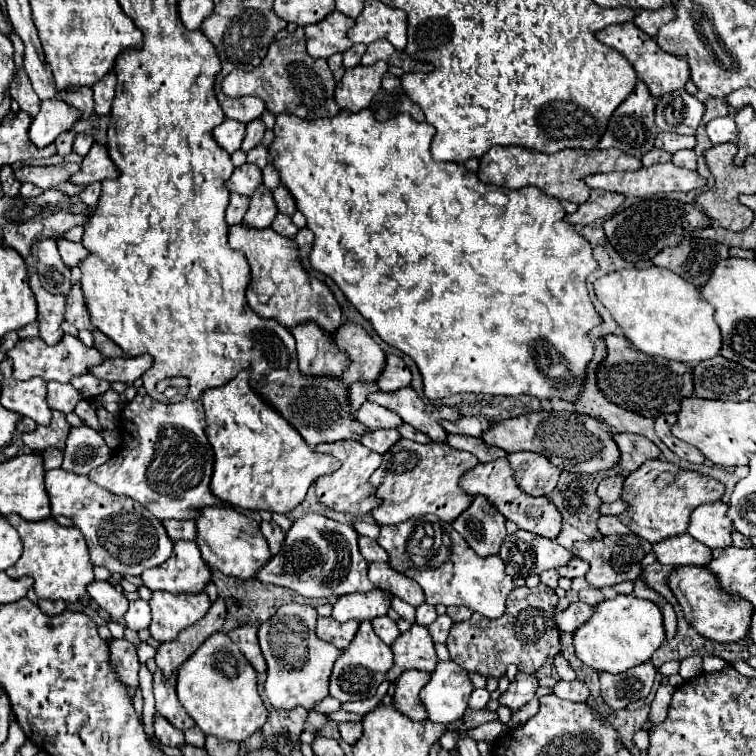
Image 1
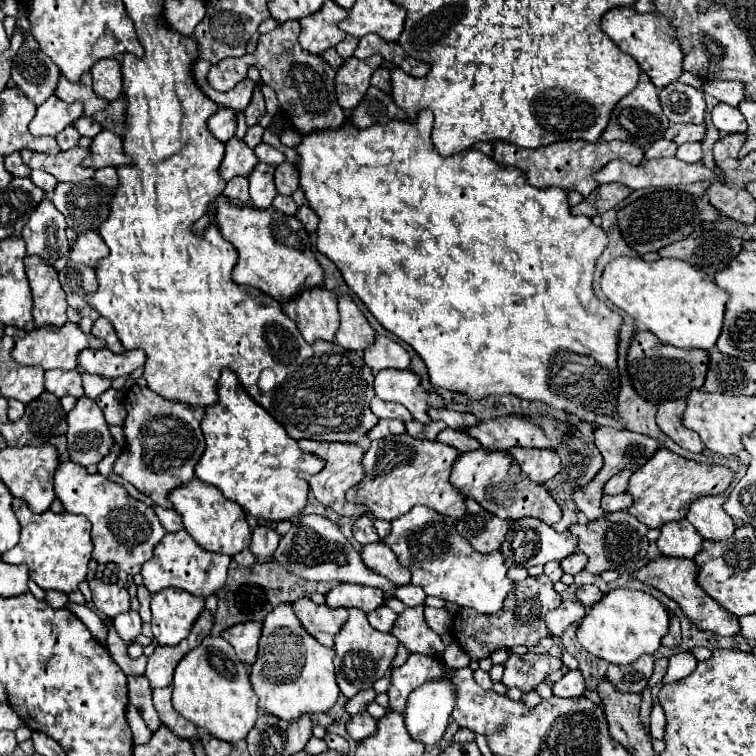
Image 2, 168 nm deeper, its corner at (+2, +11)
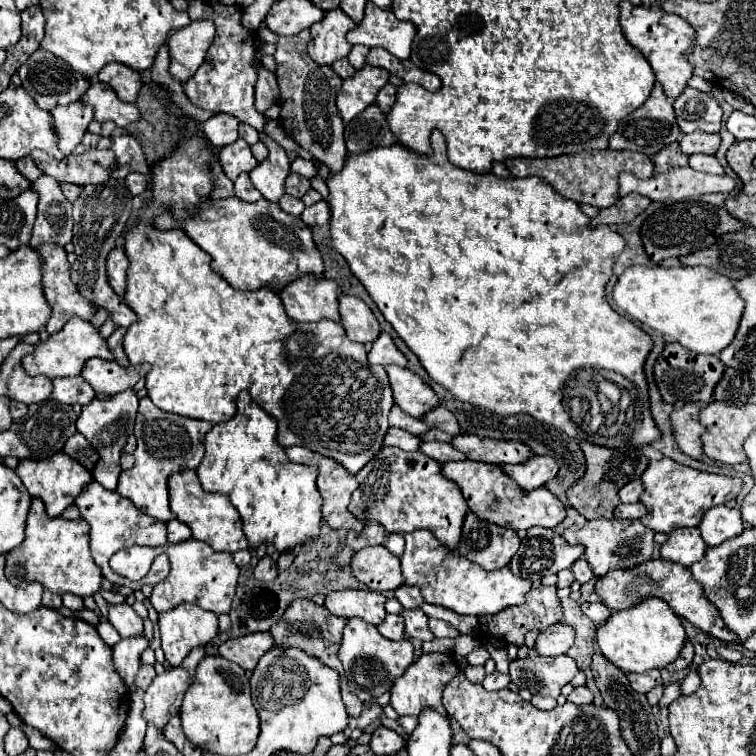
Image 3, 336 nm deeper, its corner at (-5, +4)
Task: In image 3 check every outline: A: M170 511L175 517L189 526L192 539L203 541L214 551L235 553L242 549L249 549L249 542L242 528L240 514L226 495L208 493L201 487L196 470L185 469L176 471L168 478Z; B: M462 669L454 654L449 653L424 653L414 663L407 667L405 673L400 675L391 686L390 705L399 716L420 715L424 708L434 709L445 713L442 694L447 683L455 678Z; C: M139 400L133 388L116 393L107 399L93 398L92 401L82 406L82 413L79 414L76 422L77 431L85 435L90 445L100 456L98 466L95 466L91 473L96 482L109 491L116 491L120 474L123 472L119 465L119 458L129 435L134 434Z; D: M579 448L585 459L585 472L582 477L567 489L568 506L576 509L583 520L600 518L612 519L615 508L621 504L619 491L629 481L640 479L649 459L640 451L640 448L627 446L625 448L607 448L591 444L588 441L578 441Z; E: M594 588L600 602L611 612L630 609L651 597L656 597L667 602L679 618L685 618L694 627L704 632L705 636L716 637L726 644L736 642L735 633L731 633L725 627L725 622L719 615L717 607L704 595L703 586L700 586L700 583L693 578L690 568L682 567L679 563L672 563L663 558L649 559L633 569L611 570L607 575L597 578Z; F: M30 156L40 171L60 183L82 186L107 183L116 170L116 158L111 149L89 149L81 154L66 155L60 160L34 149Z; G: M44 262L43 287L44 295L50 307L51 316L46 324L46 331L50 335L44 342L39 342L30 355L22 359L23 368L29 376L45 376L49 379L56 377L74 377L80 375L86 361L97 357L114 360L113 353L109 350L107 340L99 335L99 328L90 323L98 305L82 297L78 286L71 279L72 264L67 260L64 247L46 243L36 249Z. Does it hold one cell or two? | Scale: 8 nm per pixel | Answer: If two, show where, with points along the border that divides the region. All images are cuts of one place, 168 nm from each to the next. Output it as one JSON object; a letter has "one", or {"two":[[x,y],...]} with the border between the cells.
{"A":"one","B":"one","C":"one","D":"one","E":"one","F":"one","G":{"two":[[89,321],[79,317],[72,317],[57,332],[50,335]]}}

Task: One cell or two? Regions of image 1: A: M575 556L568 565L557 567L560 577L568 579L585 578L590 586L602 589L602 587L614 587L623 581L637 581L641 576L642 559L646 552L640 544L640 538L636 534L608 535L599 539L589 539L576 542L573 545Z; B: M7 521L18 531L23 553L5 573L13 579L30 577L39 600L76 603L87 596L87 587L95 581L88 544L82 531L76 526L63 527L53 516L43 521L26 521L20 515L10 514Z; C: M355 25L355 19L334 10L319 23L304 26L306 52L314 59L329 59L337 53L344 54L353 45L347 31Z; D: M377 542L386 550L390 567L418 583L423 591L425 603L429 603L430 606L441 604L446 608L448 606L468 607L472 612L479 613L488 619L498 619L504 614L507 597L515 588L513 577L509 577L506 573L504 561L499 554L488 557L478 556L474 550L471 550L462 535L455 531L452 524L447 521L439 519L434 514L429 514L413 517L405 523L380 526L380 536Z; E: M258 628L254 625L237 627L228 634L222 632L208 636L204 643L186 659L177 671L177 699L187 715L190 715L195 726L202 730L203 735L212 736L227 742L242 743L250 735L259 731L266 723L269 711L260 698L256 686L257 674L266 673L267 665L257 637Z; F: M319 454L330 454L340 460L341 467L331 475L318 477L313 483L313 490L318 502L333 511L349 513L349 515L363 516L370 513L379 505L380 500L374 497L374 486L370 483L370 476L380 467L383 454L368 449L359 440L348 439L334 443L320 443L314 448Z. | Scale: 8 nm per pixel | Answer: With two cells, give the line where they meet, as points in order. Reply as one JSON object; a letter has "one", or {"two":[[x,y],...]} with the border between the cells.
{"A":{"two":[[575,556],[579,556],[588,564],[585,577]]},"B":"one","C":"one","D":"one","E":{"two":[[227,634],[242,654],[256,674]]},"F":"one"}

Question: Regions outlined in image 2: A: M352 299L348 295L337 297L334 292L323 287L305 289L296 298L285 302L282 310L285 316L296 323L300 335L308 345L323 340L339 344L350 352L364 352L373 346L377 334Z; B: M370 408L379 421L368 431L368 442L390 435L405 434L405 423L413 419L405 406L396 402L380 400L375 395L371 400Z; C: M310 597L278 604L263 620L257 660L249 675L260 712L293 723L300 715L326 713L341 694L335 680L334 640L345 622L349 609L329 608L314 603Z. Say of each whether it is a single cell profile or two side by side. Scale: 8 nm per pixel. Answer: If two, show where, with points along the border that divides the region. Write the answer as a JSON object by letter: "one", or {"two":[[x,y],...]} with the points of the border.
{"A":{"two":[[337,297],[336,309],[339,325],[335,332],[334,341]]},"B":{"two":[[379,419],[395,418],[405,422]]},"C":{"two":[[293,603],[295,613],[302,625],[323,645],[332,648]]}}

